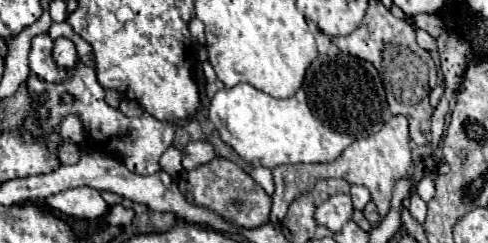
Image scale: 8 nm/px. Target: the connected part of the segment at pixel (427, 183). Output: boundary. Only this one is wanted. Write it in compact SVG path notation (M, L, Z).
M425 173L423 179L419 181L419 185L417 185L417 195L419 195L423 201L429 201L429 199L435 195L435 183L433 183L433 175L431 175L431 173Z

